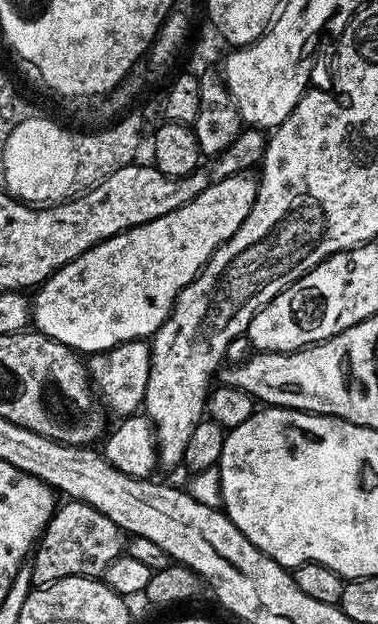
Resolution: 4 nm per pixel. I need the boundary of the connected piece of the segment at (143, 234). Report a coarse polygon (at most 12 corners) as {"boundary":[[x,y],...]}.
{"boundary":[[249,172],[94,245],[32,297],[83,355],[153,338],[248,219]]}

